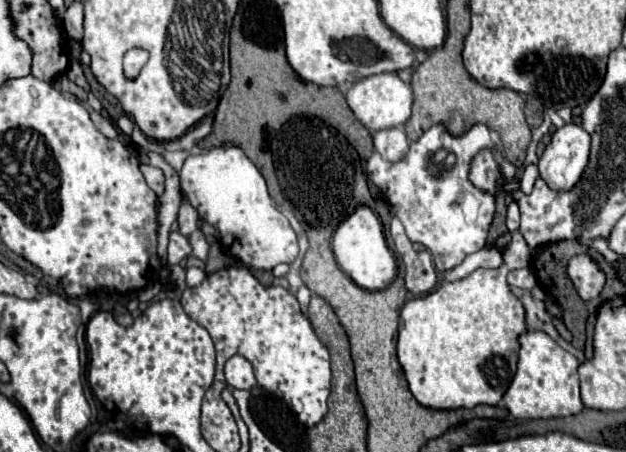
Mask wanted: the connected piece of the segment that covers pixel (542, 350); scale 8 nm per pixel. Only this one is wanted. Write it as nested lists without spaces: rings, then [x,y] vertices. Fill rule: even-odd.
[[[527,331],[519,337],[519,343],[519,369],[503,395],[509,413],[517,419],[551,419],[579,413],[583,409],[577,377],[579,361],[541,331]]]

